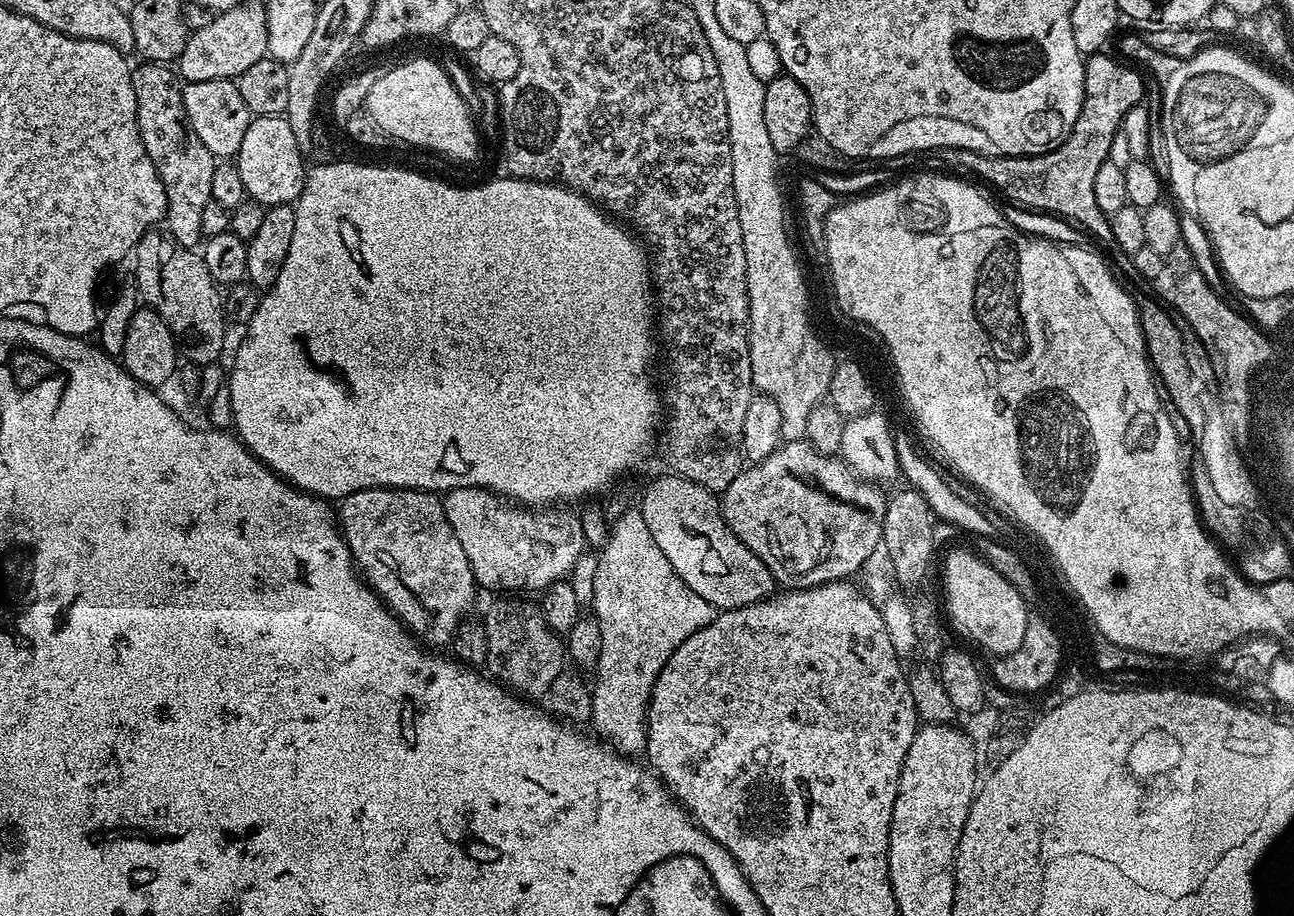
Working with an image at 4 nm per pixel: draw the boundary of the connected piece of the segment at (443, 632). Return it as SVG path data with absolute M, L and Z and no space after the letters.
M367 488L366 490L358 490L354 494L343 497L339 504L338 524L342 529L344 541L346 541L348 549L352 552L352 558L357 569L362 573L363 579L367 581L372 591L388 605L388 609L403 622L405 628L419 637L425 645L436 646L432 644L448 643L448 645L451 645L457 628L464 623L466 617L471 613L468 611L471 610L472 603L476 600L478 585L472 573L470 562L466 558L466 550L462 550L462 542L458 542L458 537L450 530L450 522L446 518L443 499L437 493L423 492L420 488Z

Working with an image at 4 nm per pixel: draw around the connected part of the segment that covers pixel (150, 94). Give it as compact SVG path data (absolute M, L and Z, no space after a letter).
M140 62L140 65L132 68L136 121L142 142L146 146L146 154L150 154L150 162L154 162L154 170L166 192L167 235L183 248L195 249L202 240L202 209L206 207L206 202L213 199L210 181L214 178L218 160L210 150L206 150L206 146L202 146L202 138L198 138L198 134L194 134L189 126L177 73L168 68L171 67L160 62Z

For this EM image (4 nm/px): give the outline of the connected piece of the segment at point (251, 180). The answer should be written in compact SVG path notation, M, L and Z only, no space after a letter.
M258 116L252 119L246 130L246 138L242 138L242 146L236 151L234 162L238 166L238 174L242 174L242 186L245 193L259 204L292 204L302 194L306 179L305 153L294 142L294 130L290 130L290 122L284 116Z

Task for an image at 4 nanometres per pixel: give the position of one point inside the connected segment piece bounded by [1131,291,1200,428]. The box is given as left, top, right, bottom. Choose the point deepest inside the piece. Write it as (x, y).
(1162, 337)

